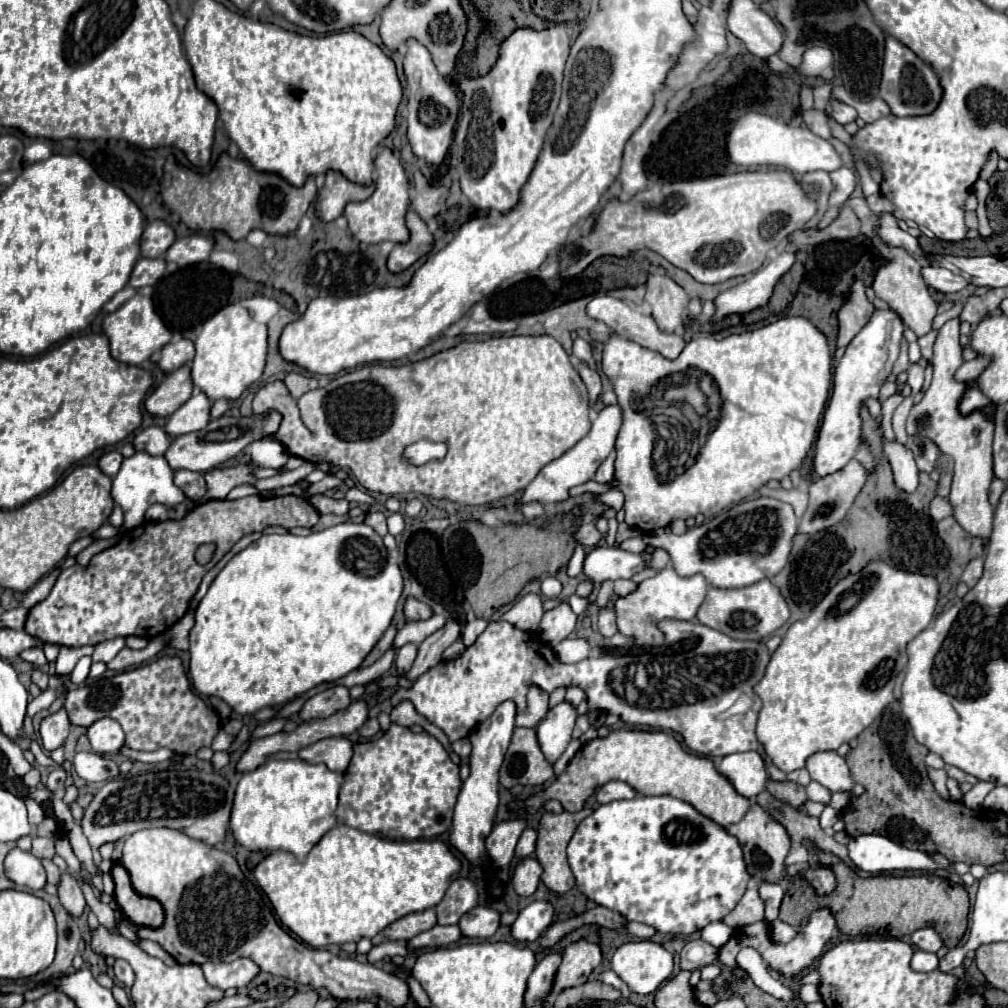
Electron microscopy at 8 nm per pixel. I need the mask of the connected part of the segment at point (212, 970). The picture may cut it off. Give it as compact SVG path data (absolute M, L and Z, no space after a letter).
M238 958L234 962L206 962L202 964L206 982L226 990L226 988L246 988L248 982L252 982L260 974L260 966L252 962L250 958Z

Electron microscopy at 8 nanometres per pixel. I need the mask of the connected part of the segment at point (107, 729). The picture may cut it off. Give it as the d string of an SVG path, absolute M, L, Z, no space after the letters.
M100 718L86 730L92 750L98 754L116 754L124 744L124 732L120 724L112 718Z

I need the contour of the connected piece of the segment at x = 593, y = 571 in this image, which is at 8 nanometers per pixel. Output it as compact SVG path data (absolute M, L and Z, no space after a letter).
M596 546L584 558L584 576L596 584L604 580L632 578L646 568L642 554L624 552L614 546Z

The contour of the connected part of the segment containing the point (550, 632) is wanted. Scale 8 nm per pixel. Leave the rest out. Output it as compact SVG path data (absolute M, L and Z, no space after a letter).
M560 602L556 608L544 612L538 634L546 644L556 646L560 640L568 638L568 634L576 628L576 622L578 622L578 616L572 612L570 604Z

